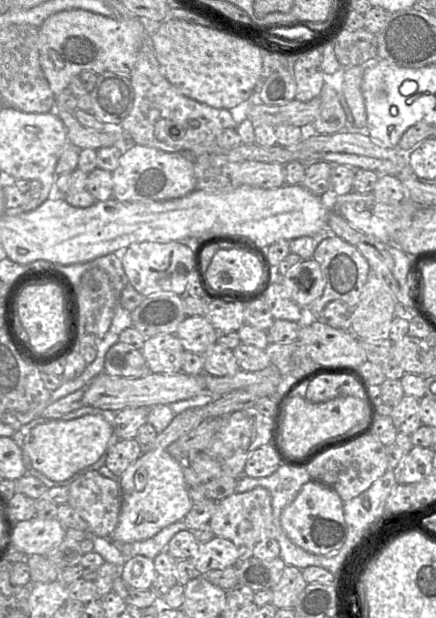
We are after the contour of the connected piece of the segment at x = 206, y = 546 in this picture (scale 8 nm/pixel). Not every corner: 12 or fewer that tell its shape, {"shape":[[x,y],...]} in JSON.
{"shape":[[214,536],[190,561],[200,575],[238,564],[238,547]]}

